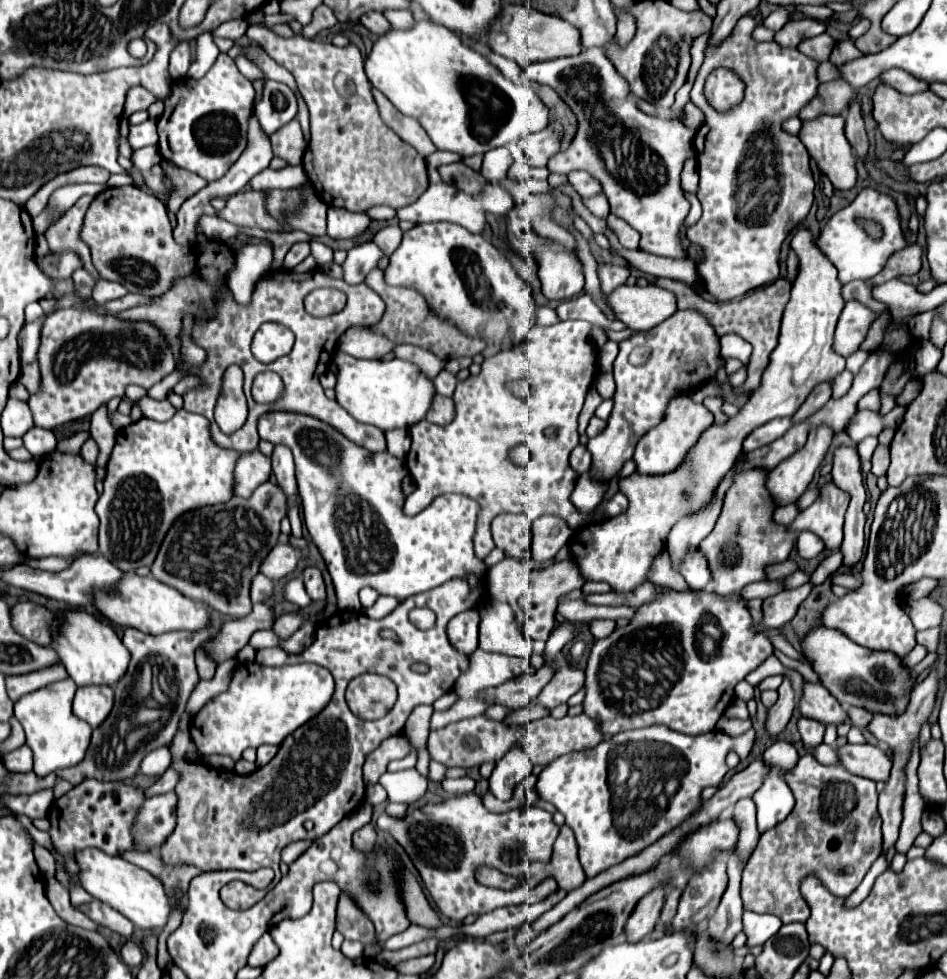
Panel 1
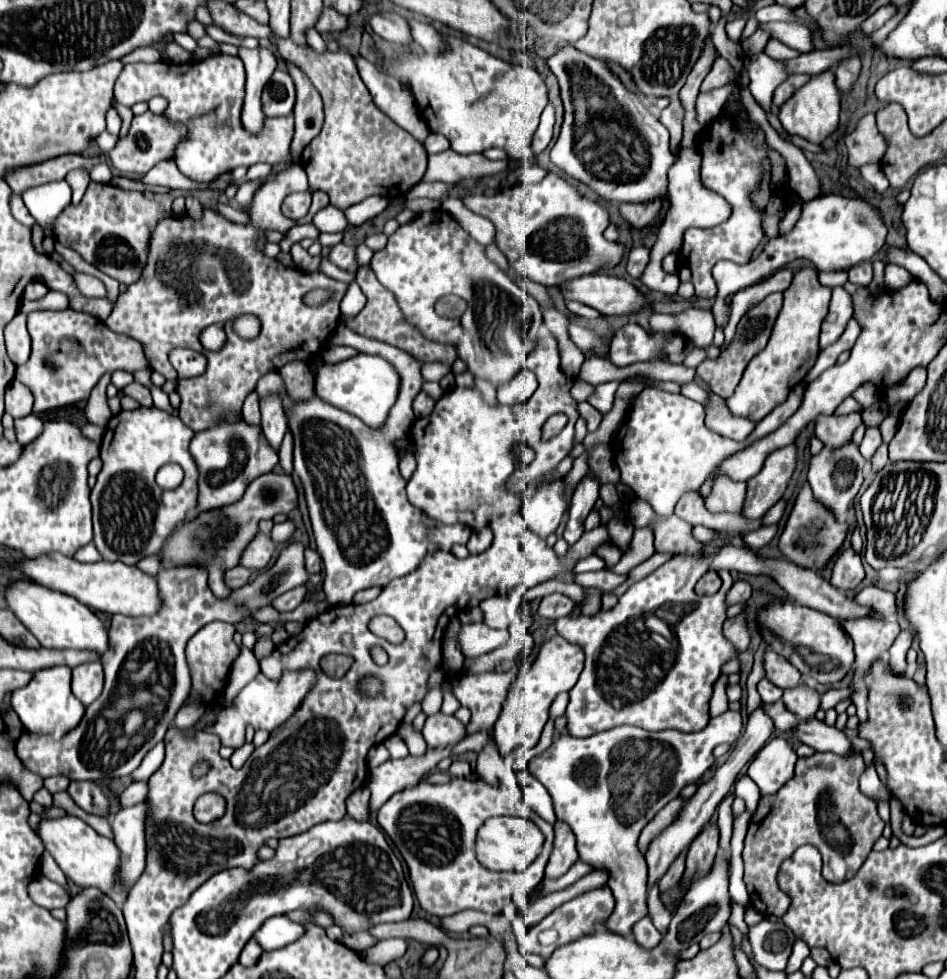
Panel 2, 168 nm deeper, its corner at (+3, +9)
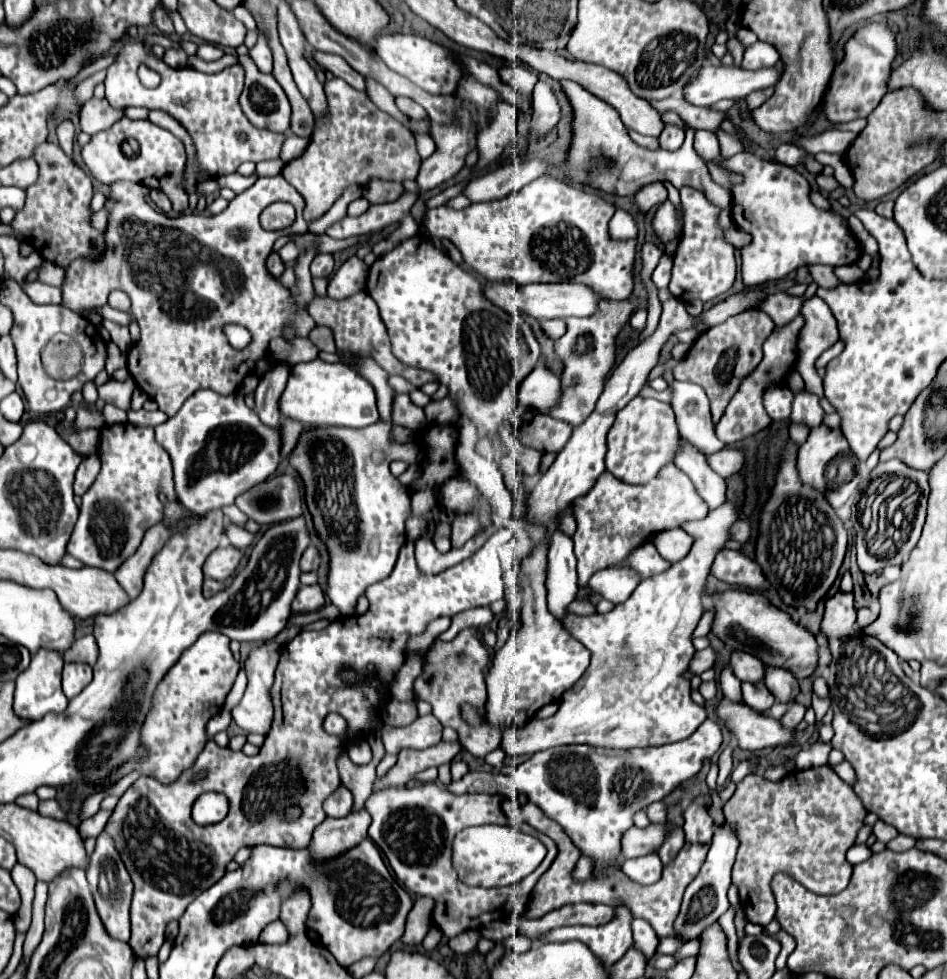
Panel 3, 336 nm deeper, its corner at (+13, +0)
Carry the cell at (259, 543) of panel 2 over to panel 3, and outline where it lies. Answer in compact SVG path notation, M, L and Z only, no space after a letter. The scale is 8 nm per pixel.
M219 546L205 560L203 574L207 578L213 578L213 580L223 582L223 580L227 580L239 568L241 558L243 558L243 554L237 548L233 548L233 546Z

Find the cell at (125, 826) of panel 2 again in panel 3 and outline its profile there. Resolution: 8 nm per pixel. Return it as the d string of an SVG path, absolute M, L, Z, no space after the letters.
M105 832L97 836L97 848L95 848L93 856L89 858L89 866L85 872L87 872L87 882L89 882L93 898L95 898L95 906L99 910L99 918L101 918L107 934L111 934L111 938L115 938L115 940L129 942L129 938L131 938L129 908L131 908L131 896L133 896L133 882L119 858L119 852L113 846L113 840Z

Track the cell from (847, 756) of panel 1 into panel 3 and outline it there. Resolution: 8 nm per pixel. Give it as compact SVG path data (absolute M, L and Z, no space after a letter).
M719 698L715 704L715 714L737 740L737 748L741 750L755 752L769 746L785 746L795 740L793 730L783 728L779 720L771 716L747 708L743 702Z

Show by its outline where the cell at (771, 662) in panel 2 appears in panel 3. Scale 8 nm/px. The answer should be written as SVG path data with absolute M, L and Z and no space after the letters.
M733 652L731 654L731 670L741 682L759 682L763 680L765 668L759 658L747 652Z

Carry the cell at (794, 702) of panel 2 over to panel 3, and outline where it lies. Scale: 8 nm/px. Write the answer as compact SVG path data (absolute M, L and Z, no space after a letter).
M765 666L765 684L779 702L793 702L799 692L797 678L779 666Z

